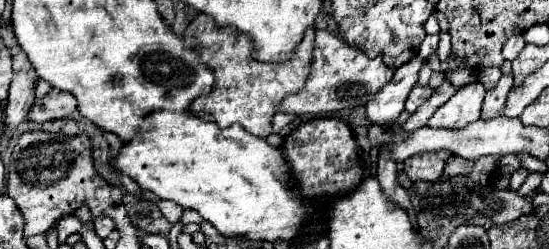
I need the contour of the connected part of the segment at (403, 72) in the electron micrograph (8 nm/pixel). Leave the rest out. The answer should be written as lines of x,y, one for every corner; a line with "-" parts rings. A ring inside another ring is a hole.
412,57
412,61
398,67
394,77
368,101
366,119
370,123
392,125
398,119
398,115
404,111
404,101
412,85
418,81
420,65
422,65
422,59

